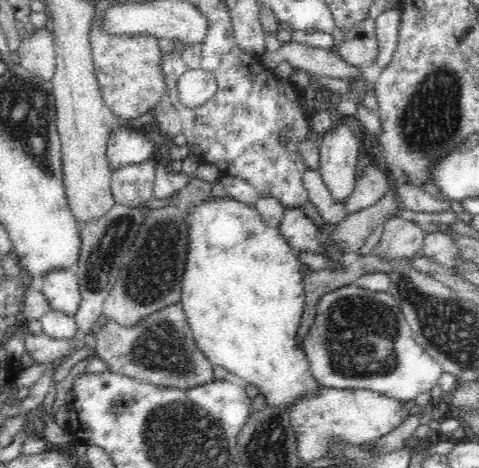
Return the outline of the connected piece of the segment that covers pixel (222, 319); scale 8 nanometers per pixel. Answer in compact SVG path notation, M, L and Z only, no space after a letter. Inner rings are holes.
M211 197L198 207L191 208L190 215L187 217L187 226L190 228L190 243L188 244L187 264L182 279L182 294L180 302L183 304L186 320L190 325L193 340L196 341L198 349L207 357L214 366L221 366L244 380L248 380L250 385L254 384L268 407L284 407L291 410L301 399L312 399L323 391L323 386L312 376L311 365L307 360L307 353L304 352L303 344L299 341L299 326L301 316L304 312L305 290L302 276L302 263L298 252L294 251L287 243L287 240L280 234L279 227L268 226L268 223L258 214L255 207L242 204L233 198Z

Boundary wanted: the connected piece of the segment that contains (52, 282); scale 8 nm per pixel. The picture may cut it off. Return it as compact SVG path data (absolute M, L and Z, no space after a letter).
M64 268L62 271L54 271L44 276L42 292L50 303L52 311L75 316L81 294L74 268Z

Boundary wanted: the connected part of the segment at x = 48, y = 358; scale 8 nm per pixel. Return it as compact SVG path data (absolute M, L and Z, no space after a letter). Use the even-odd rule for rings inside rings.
M28 333L24 338L26 353L30 354L34 365L51 364L60 360L71 346L79 348L80 344L75 338L70 341L62 341L45 336L44 333L36 334L36 336Z

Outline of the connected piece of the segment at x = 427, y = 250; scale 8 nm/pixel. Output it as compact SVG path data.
M434 231L424 235L421 254L432 258L434 262L441 264L443 267L454 267L457 269L456 262L458 260L456 258L458 258L461 252L451 236Z

